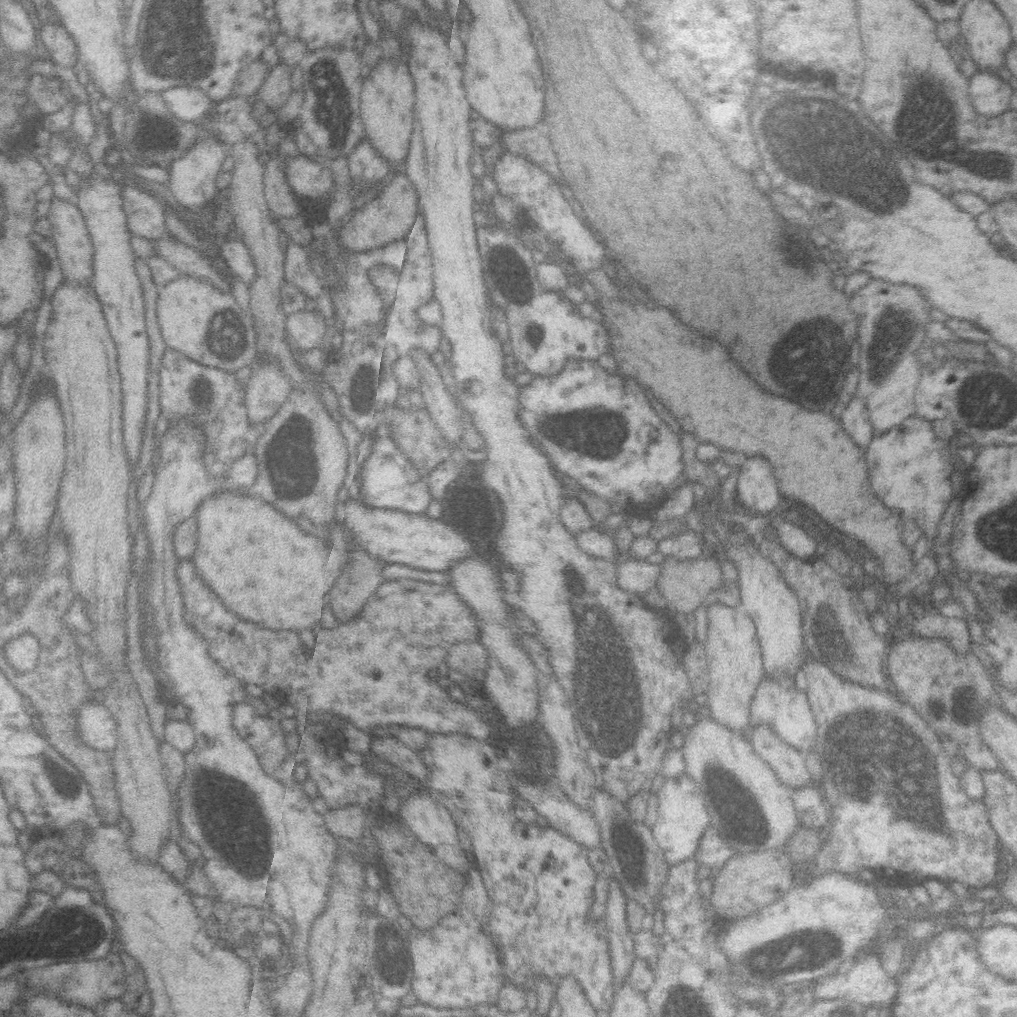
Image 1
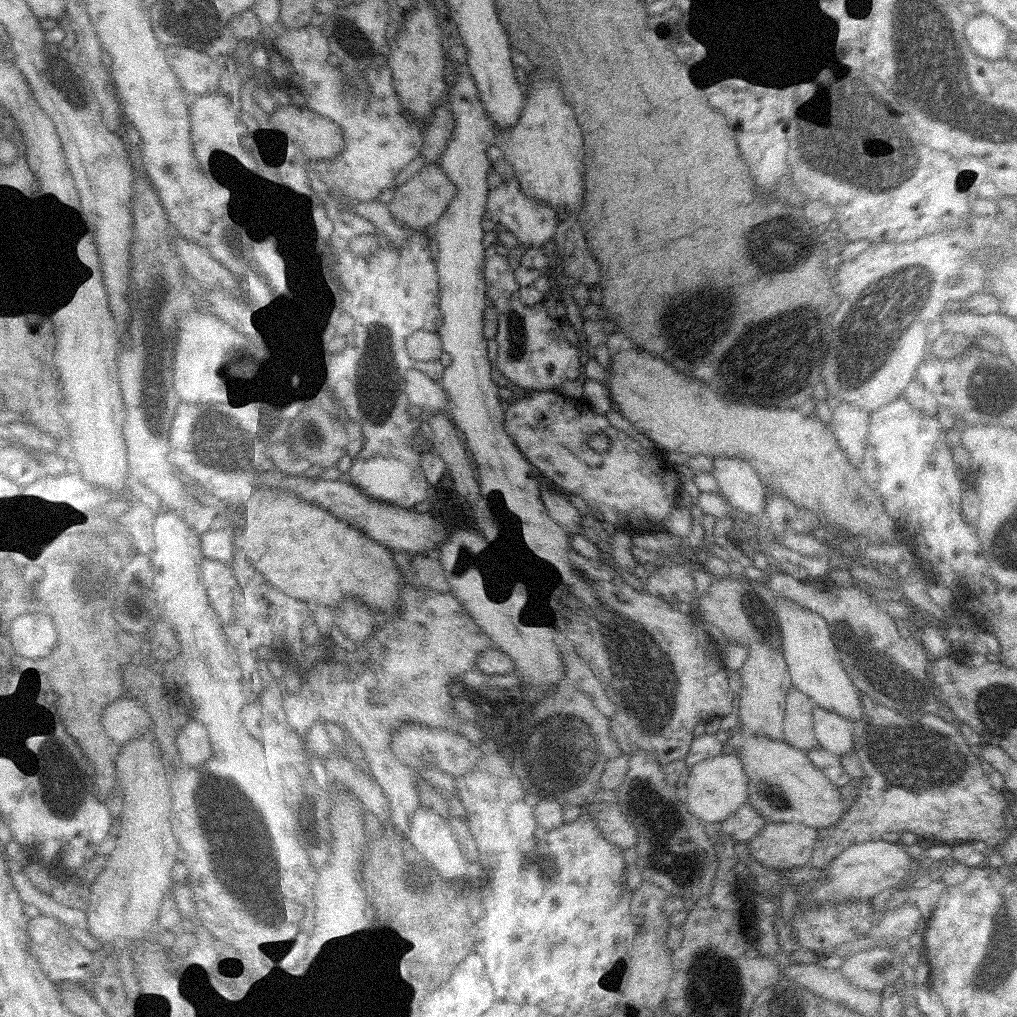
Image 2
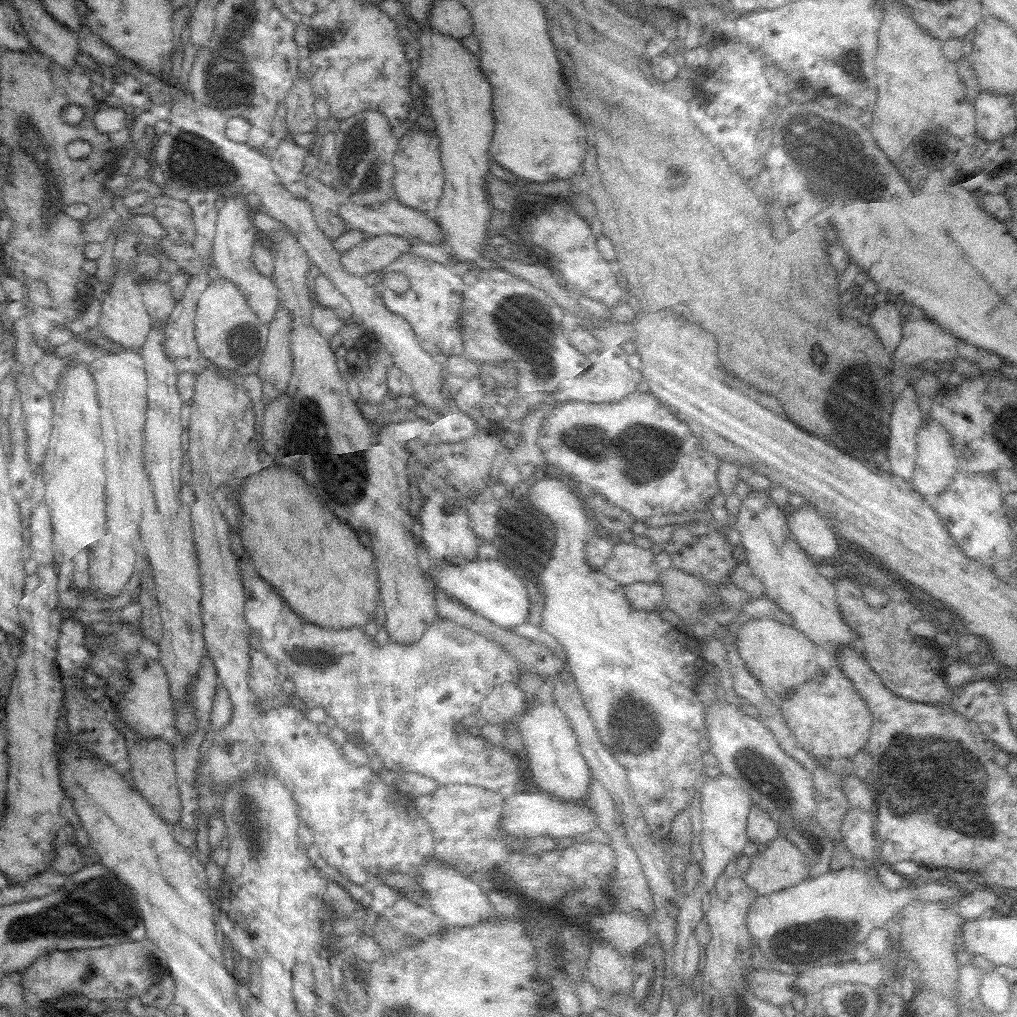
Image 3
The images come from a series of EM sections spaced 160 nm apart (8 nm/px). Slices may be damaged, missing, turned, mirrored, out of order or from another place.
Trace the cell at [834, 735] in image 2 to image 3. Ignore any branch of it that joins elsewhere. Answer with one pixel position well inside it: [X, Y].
[827, 716]

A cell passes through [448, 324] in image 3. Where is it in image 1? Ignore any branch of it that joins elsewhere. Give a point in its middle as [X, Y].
[370, 361]

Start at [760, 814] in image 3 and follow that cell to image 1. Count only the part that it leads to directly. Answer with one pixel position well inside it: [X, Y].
[711, 850]

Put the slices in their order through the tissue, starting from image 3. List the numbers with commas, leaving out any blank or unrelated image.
3, 1, 2

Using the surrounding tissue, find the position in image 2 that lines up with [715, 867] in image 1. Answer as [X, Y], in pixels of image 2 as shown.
[746, 830]

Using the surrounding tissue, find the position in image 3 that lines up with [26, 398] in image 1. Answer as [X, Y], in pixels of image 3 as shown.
[63, 428]

